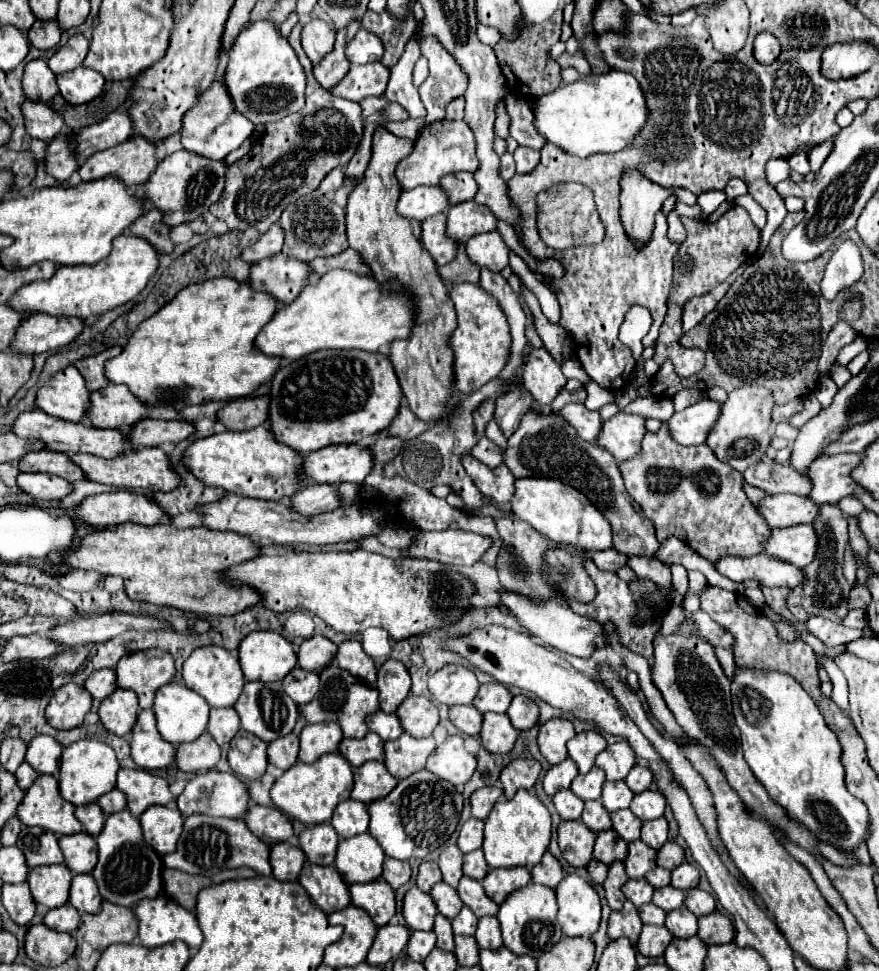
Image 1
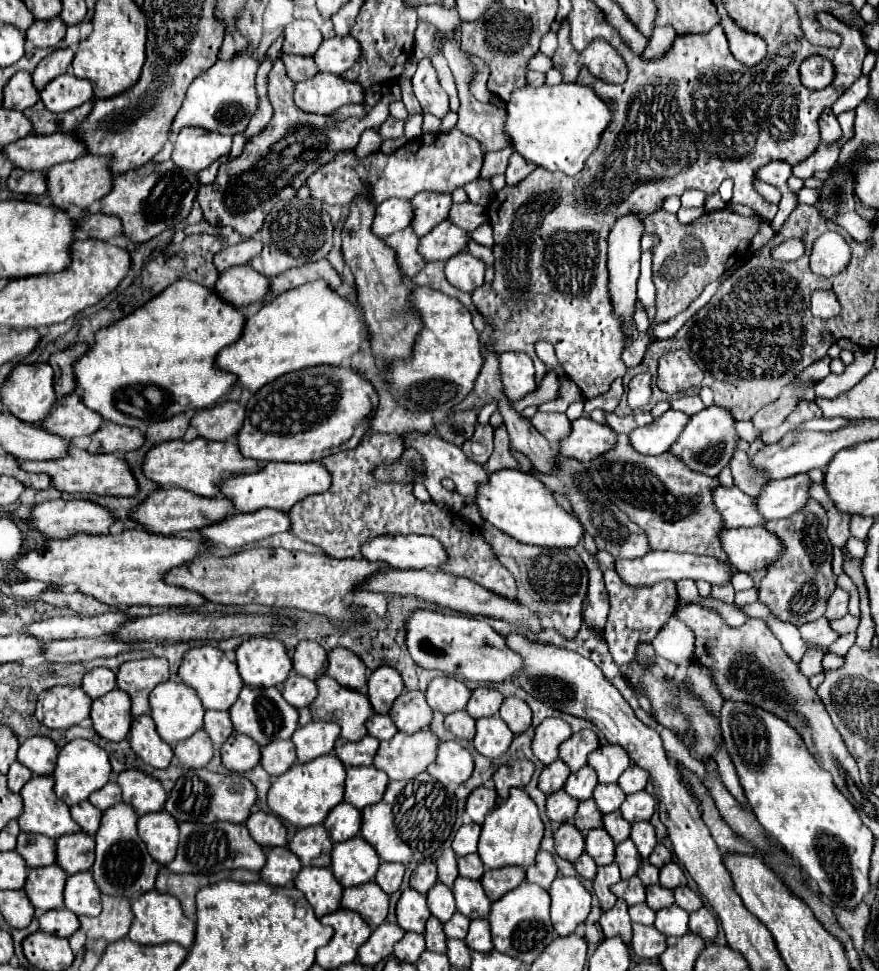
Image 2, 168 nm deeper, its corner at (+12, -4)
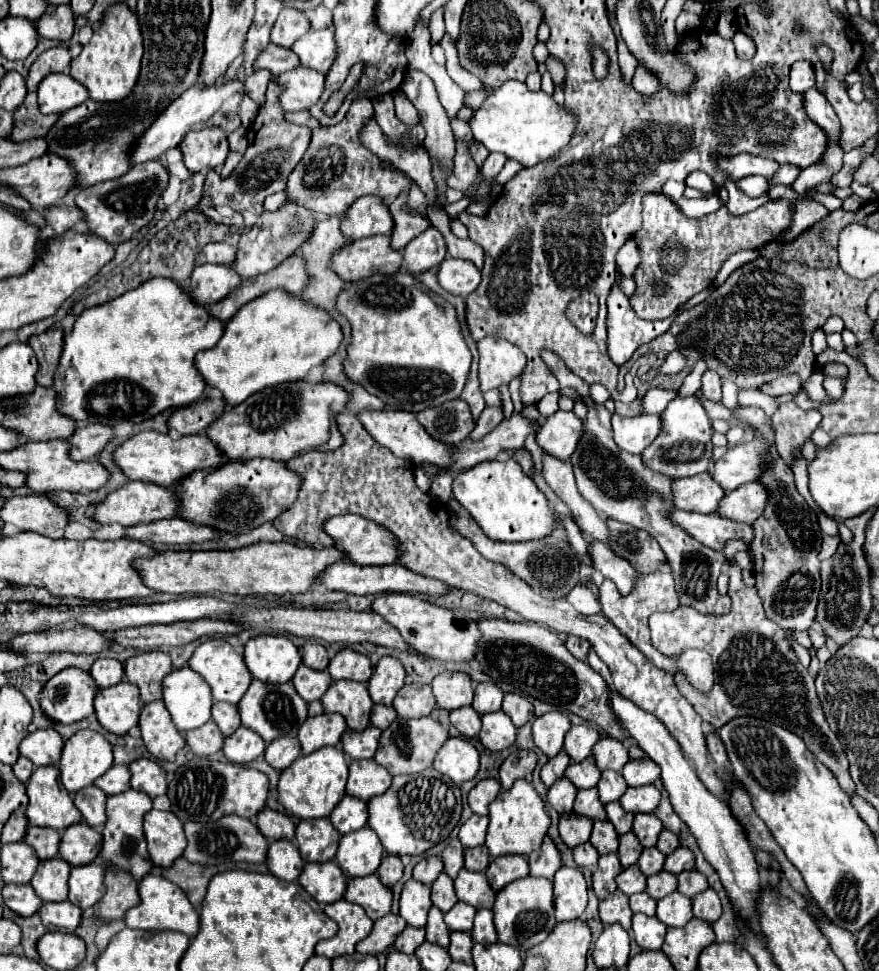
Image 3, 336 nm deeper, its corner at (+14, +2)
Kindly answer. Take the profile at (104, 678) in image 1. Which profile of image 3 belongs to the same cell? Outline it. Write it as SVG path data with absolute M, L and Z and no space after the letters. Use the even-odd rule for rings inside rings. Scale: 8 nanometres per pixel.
M96 659L90 667L90 677L98 685L98 689L104 689L124 679L124 667L116 659Z

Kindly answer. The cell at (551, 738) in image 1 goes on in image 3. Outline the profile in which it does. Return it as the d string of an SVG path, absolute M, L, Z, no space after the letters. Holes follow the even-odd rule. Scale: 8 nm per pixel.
M558 711L546 713L542 717L536 717L532 725L532 739L546 757L554 757L558 751L562 751L562 739L568 733L568 729L570 723L566 715Z

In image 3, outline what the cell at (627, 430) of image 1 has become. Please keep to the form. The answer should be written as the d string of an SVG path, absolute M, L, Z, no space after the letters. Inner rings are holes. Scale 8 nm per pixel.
M558 411L550 415L536 435L538 445L546 453L564 461L576 451L578 439L582 439L582 419L576 417L574 411Z

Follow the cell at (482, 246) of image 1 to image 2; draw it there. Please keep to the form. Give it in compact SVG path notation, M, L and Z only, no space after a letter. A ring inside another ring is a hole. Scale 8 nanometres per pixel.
M458 253L452 261L446 261L444 273L450 285L458 287L460 291L472 293L476 287L484 283L484 261L472 257L470 253Z

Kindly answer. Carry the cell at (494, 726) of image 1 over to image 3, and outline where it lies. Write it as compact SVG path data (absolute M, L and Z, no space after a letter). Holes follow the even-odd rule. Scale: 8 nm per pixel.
M504 711L486 713L480 719L482 729L478 733L478 739L488 751L502 751L516 741L516 727Z

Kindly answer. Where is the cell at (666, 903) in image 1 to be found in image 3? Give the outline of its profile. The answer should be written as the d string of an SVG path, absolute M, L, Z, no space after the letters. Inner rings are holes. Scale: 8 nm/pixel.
M660 871L658 875L654 877L648 877L648 885L646 885L646 893L652 897L652 899L662 899L670 893L674 893L678 887L676 883L676 877L672 873L666 873L666 871Z

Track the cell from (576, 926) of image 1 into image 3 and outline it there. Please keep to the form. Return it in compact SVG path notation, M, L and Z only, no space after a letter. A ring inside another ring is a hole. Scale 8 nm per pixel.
M562 867L554 875L554 909L556 921L578 919L588 903L588 885L584 875L574 867Z

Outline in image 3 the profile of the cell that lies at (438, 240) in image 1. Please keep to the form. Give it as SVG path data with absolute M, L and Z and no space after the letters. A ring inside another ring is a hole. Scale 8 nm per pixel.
M390 235L358 239L336 251L332 269L344 279L366 279L370 275L392 275L402 267L402 253L394 251Z

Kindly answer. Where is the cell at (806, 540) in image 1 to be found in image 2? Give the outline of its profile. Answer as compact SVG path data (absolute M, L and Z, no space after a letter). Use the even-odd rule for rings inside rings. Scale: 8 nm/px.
M762 525L722 529L718 539L728 555L728 565L746 573L764 569L782 553L782 545L776 541L776 535L768 533Z

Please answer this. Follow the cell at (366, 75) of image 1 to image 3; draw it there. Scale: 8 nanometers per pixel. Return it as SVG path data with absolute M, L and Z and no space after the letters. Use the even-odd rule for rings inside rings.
M298 67L294 71L278 75L276 81L284 87L280 95L284 111L304 111L318 103L326 85L326 75L310 71L306 67Z

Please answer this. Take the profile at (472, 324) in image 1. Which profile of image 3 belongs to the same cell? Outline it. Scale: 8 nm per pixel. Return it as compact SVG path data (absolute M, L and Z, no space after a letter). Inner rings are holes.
M410 273L372 275L368 279L348 283L338 297L336 309L346 315L352 325L348 359L344 361L346 375L352 381L362 383L372 395L380 397L386 403L386 409L418 413L426 407L438 407L444 401L460 397L470 373L472 353L464 341L456 309L448 301L436 303L436 295Z

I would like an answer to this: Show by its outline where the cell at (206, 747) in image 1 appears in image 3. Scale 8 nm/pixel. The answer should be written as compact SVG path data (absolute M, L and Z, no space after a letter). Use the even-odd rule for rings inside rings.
M208 721L198 729L190 729L184 739L190 751L196 755L212 755L224 745L224 735L218 731L214 721Z

